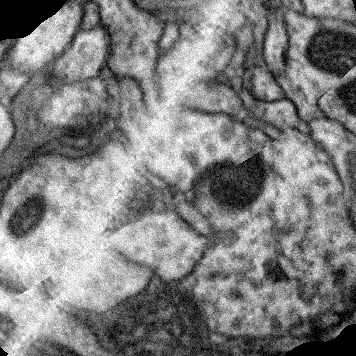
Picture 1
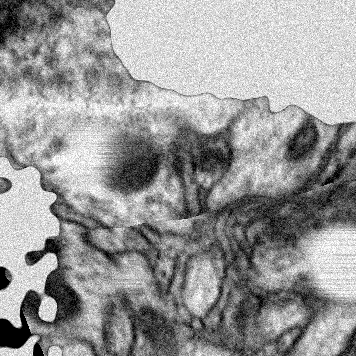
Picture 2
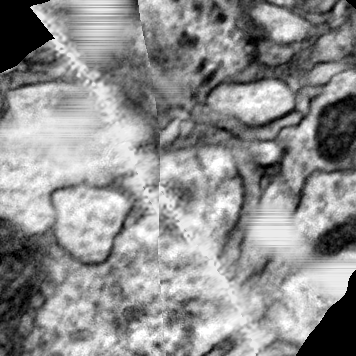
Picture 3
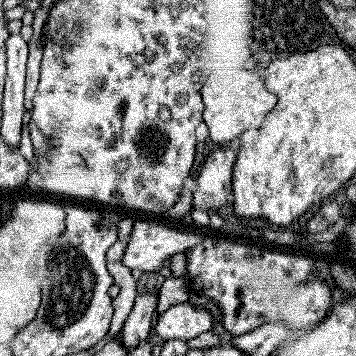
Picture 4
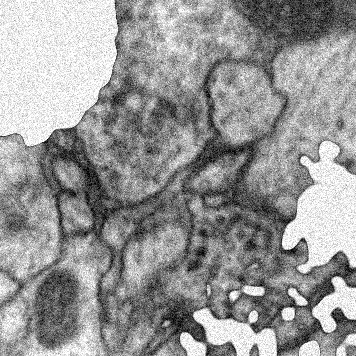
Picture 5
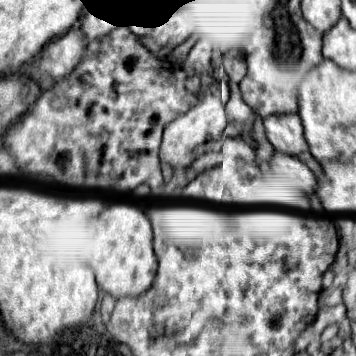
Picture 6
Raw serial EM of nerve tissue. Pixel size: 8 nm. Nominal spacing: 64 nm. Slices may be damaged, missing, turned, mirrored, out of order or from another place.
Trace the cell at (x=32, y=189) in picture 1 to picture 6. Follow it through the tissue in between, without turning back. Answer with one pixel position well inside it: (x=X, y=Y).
(x=22, y=239)

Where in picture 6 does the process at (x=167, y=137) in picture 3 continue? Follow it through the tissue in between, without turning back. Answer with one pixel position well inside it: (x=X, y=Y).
(x=101, y=125)

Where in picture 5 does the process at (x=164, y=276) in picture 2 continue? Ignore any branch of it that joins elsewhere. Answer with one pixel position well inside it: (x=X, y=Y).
(x=118, y=228)

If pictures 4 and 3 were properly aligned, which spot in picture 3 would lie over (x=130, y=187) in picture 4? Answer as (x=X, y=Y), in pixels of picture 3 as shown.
(x=207, y=185)

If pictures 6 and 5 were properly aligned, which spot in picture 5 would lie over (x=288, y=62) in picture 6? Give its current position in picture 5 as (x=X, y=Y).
(x=56, y=282)

